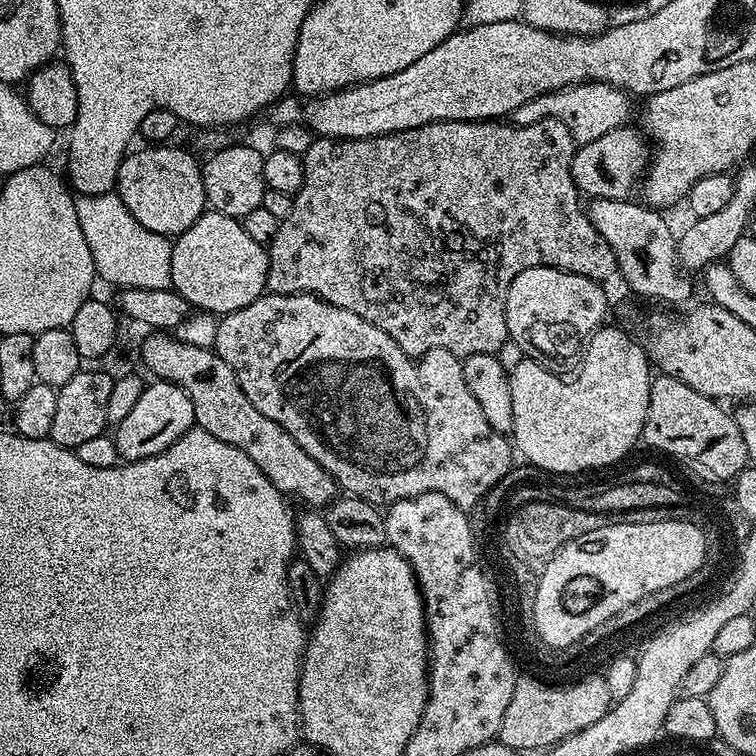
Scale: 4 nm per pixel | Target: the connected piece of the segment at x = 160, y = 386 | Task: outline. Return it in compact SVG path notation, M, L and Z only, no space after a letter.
M157 379L151 383L145 387L142 398L138 398L134 410L130 410L130 414L126 414L126 418L115 425L114 439L121 461L141 460L162 454L162 450L178 442L178 438L182 438L182 434L189 432L196 423L194 406L177 384Z

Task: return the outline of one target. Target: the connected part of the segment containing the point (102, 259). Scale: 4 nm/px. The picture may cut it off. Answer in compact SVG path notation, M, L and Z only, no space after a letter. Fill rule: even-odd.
M115 191L97 196L76 196L78 210L78 226L82 226L82 235L86 238L86 246L90 246L90 254L94 258L97 277L108 284L116 284L117 289L141 288L142 290L166 290L172 288L170 274L170 258L172 257L172 240L162 234L154 234L154 230L146 230L130 210L122 202Z

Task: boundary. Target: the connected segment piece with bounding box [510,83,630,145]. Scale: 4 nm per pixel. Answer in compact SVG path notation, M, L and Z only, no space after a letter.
M575 84L572 88L561 88L559 92L548 92L544 96L534 98L518 110L514 110L510 120L514 124L533 124L539 120L557 120L570 130L577 145L594 142L594 138L602 138L610 130L621 127L628 116L629 93L621 88L611 88L608 84Z

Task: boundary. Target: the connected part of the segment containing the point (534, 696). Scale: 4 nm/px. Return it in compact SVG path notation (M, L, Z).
M589 674L585 683L579 680L572 682L574 688L567 685L563 689L548 689L533 683L531 677L517 675L510 706L506 706L506 714L502 714L499 743L515 748L520 754L531 748L547 750L567 736L586 730L586 726L594 726L594 722L606 715L614 703L610 690L606 690L603 675Z

